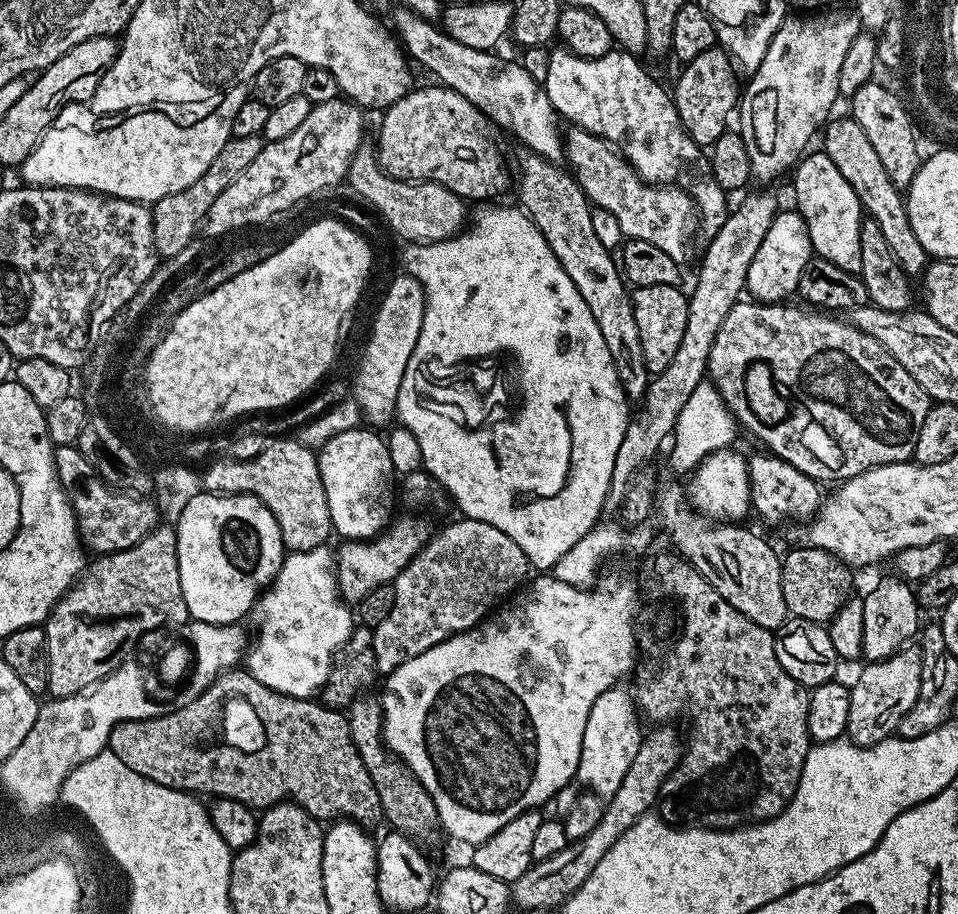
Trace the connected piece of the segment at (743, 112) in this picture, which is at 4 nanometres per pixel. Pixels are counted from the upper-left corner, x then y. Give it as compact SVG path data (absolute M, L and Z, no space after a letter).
M820 10L815 14L792 14L780 23L780 28L774 34L774 38L770 42L770 46L766 50L766 58L762 58L762 62L758 66L758 70L751 73L750 79L752 80L747 85L746 83L742 88L742 95L738 101L738 120L740 116L740 125L738 131L742 142L746 142L746 158L750 158L750 166L748 167L749 173L753 177L756 176L760 180L776 180L784 171L791 169L805 155L808 143L812 140L812 135L825 127L826 121L829 119L832 107L835 106L836 100L840 96L838 90L838 70L842 70L842 58L846 58L846 50L850 50L850 42L854 42L856 36L861 35L862 29L860 26L860 19L854 10L848 12L832 12L833 10Z

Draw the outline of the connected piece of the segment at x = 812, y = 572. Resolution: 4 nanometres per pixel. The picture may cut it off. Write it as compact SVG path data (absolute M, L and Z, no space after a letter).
M803 546L793 552L784 552L780 561L782 570L782 598L786 598L789 617L809 620L827 625L838 614L838 610L853 595L853 569L842 563L837 556L821 548Z

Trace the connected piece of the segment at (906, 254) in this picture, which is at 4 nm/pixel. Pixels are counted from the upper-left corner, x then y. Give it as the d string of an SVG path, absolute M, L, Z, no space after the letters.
M844 114L841 120L829 119L823 129L823 135L822 150L830 158L830 162L838 166L842 178L850 182L854 194L858 194L861 209L874 222L878 222L886 242L890 245L890 250L894 250L894 258L898 266L910 278L923 277L924 270L930 263L929 254L922 246L922 242L914 238L914 226L910 226L905 197L901 189L896 188L894 182L890 182L877 152L874 151L874 146L870 146L870 138L866 138L866 133L862 131L862 126L858 126L858 122L853 120L851 115Z

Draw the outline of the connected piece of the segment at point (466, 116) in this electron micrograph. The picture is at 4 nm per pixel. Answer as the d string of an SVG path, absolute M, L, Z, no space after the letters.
M432 82L429 88L420 88L420 86L413 87L412 91L408 92L399 100L383 109L380 120L380 148L378 147L378 159L380 167L390 176L407 178L413 182L431 182L434 184L441 184L446 186L454 194L458 194L466 202L472 200L484 200L480 202L488 202L491 196L500 196L504 191L509 191L510 188L510 168L504 165L504 156L500 153L500 148L496 145L494 137L488 133L490 129L489 121L486 119L484 113L478 111L466 98L462 98L462 94L458 94L454 90L441 86L439 83Z

